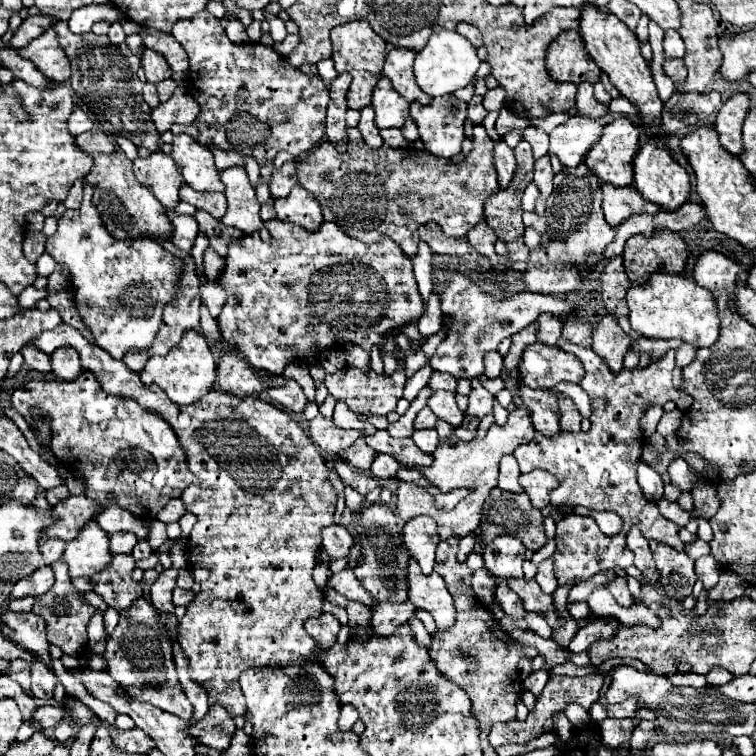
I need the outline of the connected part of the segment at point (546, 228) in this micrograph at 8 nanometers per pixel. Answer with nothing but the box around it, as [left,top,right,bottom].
[524,162,614,260]

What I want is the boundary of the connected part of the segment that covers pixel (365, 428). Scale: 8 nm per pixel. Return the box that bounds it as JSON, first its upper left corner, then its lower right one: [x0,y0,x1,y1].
[332,402,376,434]

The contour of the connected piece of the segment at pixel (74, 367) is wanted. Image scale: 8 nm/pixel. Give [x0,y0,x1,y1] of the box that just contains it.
[52,348,82,380]

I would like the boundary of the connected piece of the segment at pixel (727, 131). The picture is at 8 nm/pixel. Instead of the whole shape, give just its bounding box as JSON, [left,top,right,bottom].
[716,94,750,156]

